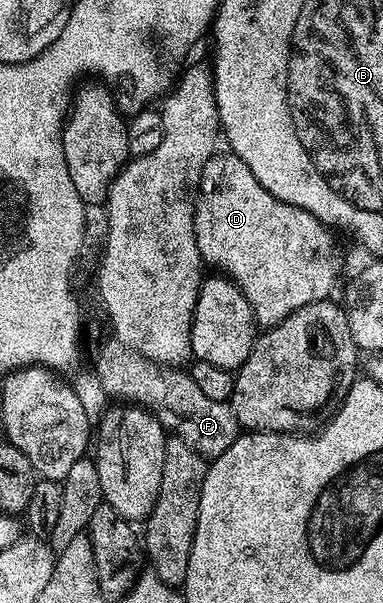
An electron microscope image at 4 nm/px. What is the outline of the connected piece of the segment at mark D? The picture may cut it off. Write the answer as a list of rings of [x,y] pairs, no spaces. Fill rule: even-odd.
[[[217,150],[206,166],[202,166],[194,214],[194,234],[200,259],[205,265],[213,264],[239,288],[252,308],[257,325],[280,324],[294,314],[294,310],[333,295],[332,287],[340,276],[340,256],[336,253],[336,240],[328,232],[331,231],[306,210],[274,198],[274,194],[254,178],[250,166],[232,151]]]

